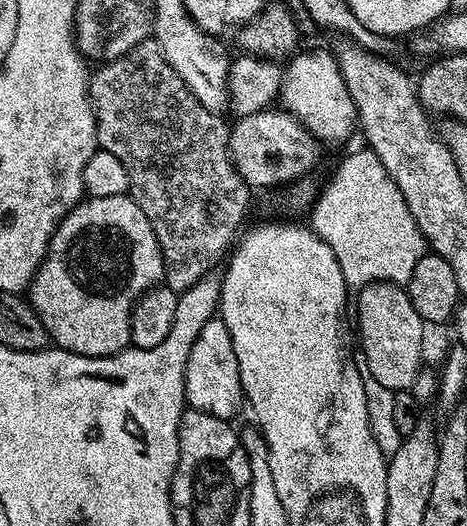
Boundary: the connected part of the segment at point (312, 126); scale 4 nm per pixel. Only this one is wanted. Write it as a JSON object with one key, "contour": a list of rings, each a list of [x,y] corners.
{"contour":[[[321,49],[300,53],[288,62],[289,66],[284,66],[279,94],[280,108],[302,121],[306,129],[322,143],[347,140],[358,128],[357,108],[347,91],[347,83],[336,59],[332,52],[325,50],[324,53]]]}

